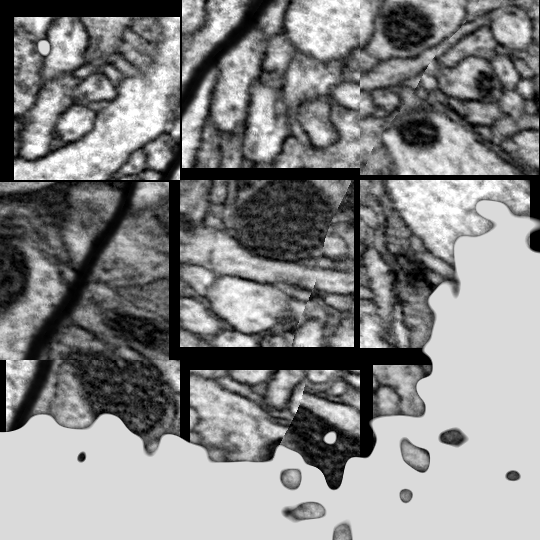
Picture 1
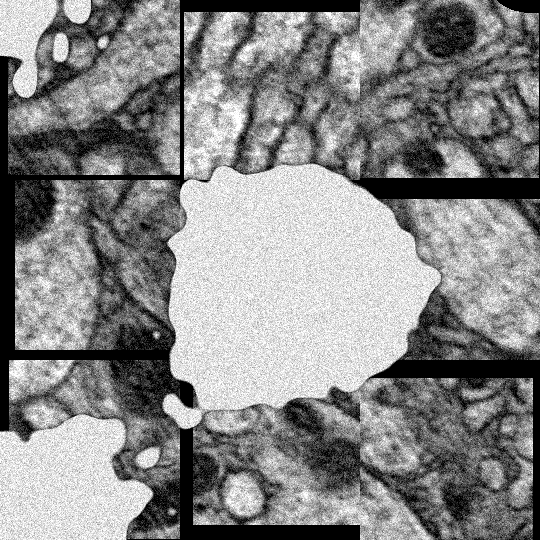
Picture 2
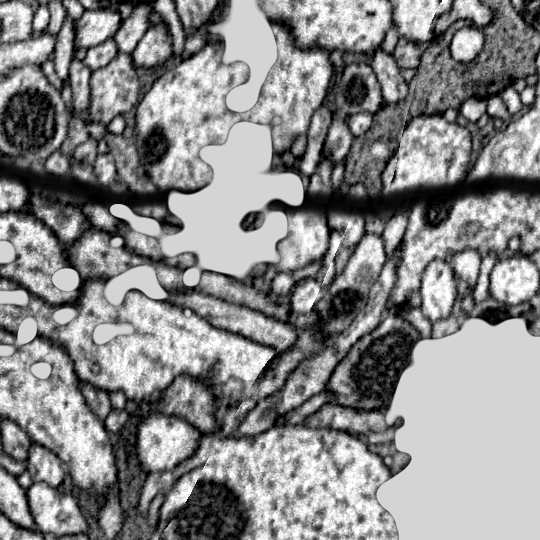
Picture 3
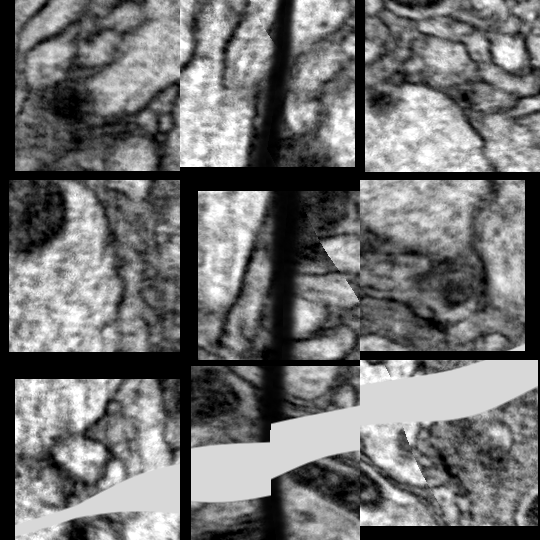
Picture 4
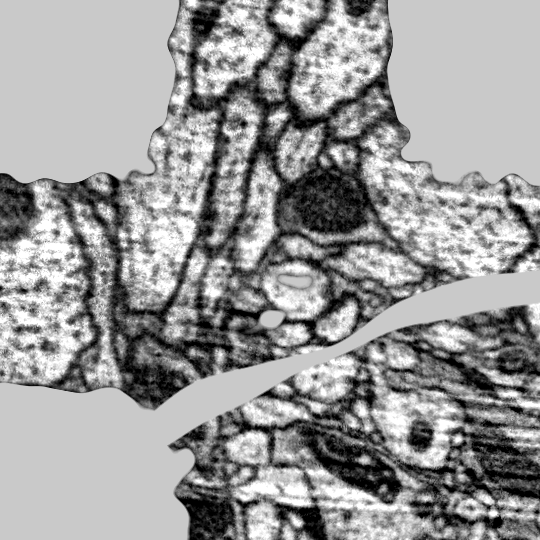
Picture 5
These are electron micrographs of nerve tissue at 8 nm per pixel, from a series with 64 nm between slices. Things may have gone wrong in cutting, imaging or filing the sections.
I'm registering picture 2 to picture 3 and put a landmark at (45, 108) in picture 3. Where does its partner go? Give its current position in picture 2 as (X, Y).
(463, 45)

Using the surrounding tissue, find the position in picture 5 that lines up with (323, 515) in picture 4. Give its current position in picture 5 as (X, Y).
(332, 491)

